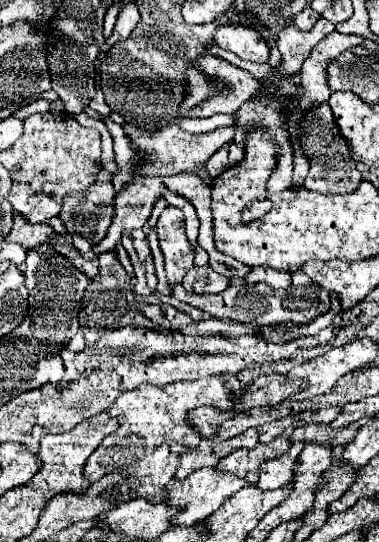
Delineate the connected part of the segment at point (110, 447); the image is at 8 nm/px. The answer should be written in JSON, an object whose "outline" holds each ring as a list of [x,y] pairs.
{"outline":[[[206,377],[198,381],[180,381],[166,387],[154,387],[154,385],[140,385],[134,391],[122,393],[114,405],[108,409],[110,417],[122,417],[120,427],[102,439],[94,455],[90,455],[84,463],[84,479],[88,483],[98,481],[110,471],[118,471],[120,467],[132,465],[136,459],[142,459],[150,455],[156,447],[164,443],[180,443],[184,447],[198,447],[200,437],[198,433],[186,423],[188,411],[196,407],[216,407],[220,411],[226,411],[232,407],[230,391],[226,391],[226,385],[220,377]]]}

